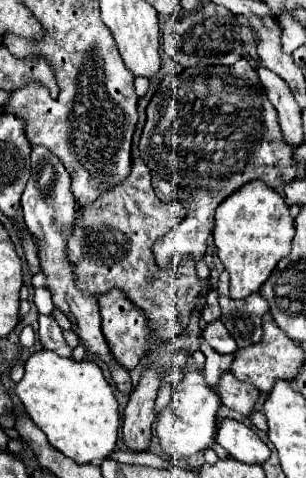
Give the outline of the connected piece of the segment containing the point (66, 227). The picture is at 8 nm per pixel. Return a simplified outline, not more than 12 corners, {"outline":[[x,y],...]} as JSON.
{"outline":[[31,152],[21,208],[55,308],[89,356],[131,394],[101,334],[97,298],[75,286],[65,256],[75,198],[63,162]]}

